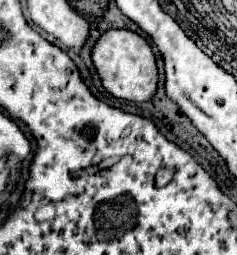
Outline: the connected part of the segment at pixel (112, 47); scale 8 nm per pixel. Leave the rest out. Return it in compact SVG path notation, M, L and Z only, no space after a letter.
M108 30L102 34L98 44L92 50L92 60L94 66L102 78L104 88L122 100L132 100L132 102L148 102L156 94L158 88L158 66L156 66L156 56L146 42L136 32L130 30Z

